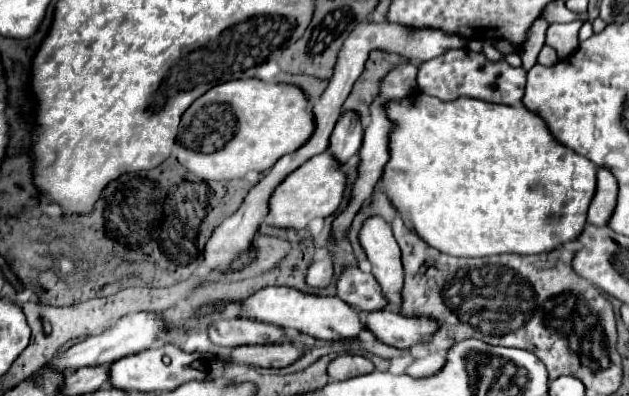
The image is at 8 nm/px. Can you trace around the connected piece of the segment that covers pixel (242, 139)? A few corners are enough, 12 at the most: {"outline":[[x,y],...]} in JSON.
{"outline":[[213,86],[181,116],[201,180],[269,170],[315,124],[297,86]]}

